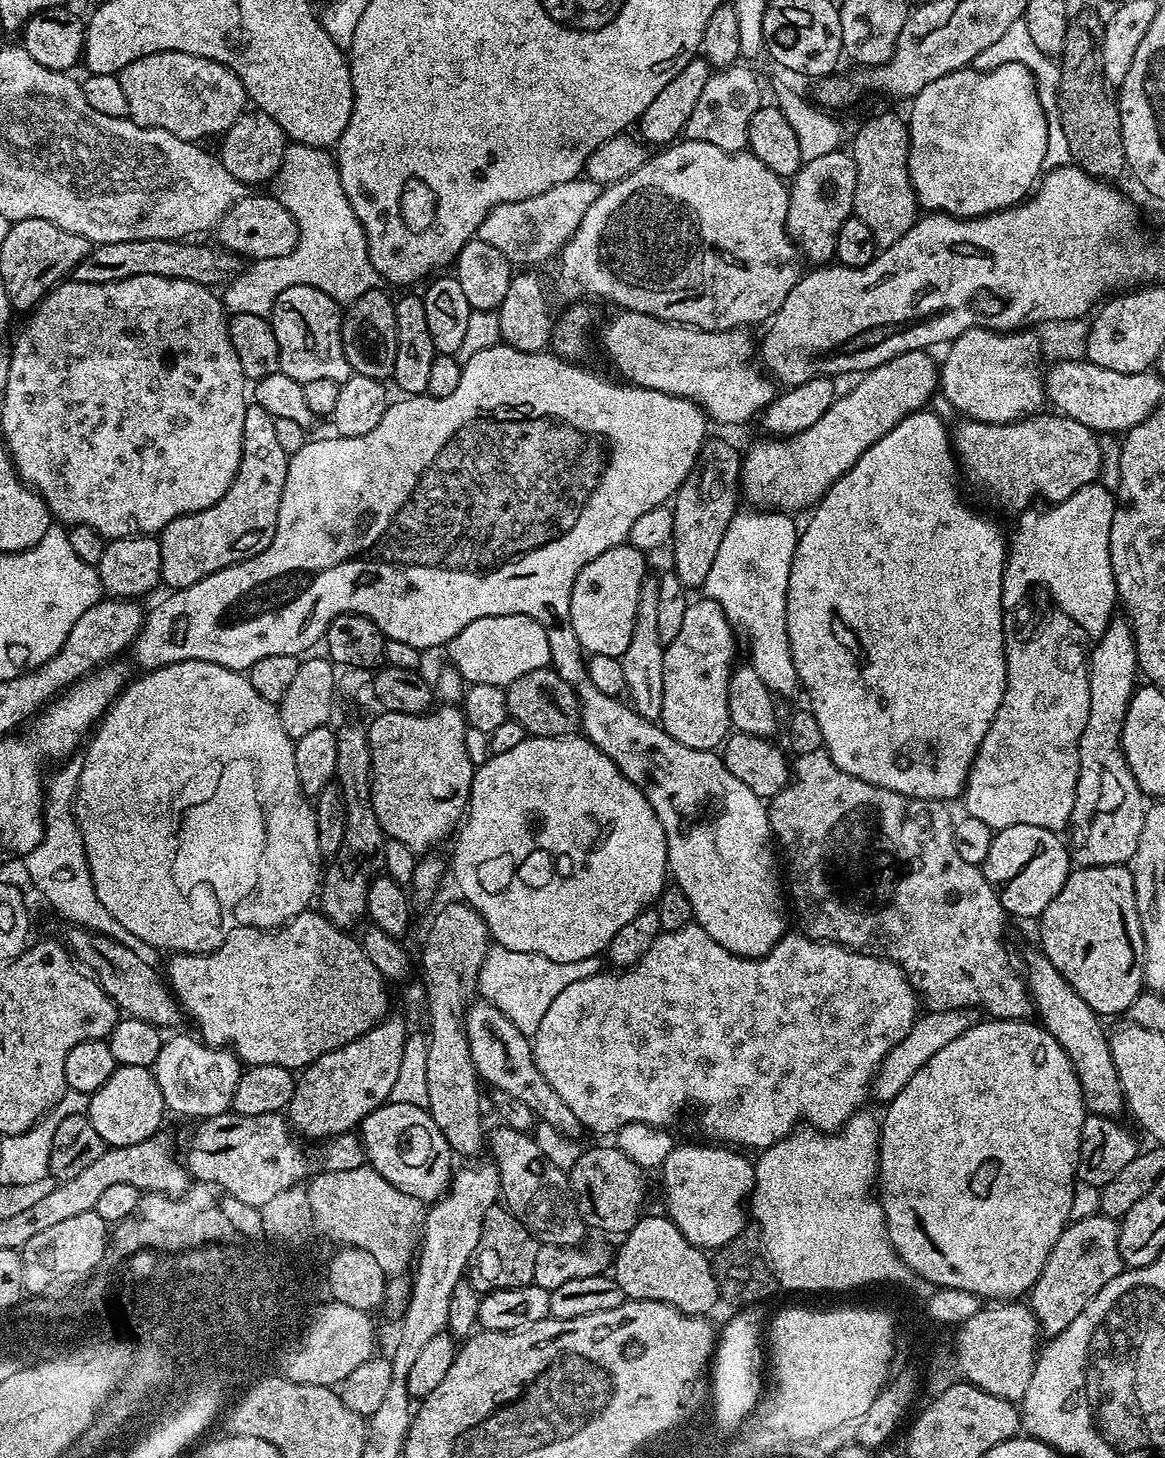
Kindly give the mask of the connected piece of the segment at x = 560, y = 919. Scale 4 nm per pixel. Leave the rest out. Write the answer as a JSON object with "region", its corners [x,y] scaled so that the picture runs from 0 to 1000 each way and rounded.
{"region":[[[498,503],[490,505],[453,505],[448,509],[445,509],[445,512],[441,512],[441,514],[434,514],[434,517],[427,517],[427,519],[420,518],[418,521],[419,522],[413,527],[411,525],[405,530],[405,541],[402,545],[400,559],[397,560],[397,564],[390,573],[391,580],[388,582],[386,601],[387,603],[388,601],[391,603],[391,606],[395,608],[396,613],[398,614],[396,615],[397,619],[404,621],[414,629],[419,636],[420,643],[428,650],[437,650],[442,653],[462,654],[463,656],[472,657],[476,660],[500,660],[507,656],[515,656],[521,651],[522,647],[527,643],[527,641],[530,641],[530,638],[534,638],[534,635],[537,635],[537,632],[541,632],[541,630],[544,630],[544,627],[548,627],[551,623],[562,621],[567,616],[567,612],[572,608],[572,604],[575,601],[573,597],[573,581],[572,580],[572,572],[568,569],[568,564],[565,564],[565,558],[561,558],[561,556],[558,553],[556,548],[551,545],[551,542],[548,539],[544,539],[544,536],[541,536],[541,534],[537,534],[534,531],[534,528],[530,528],[530,525],[527,525],[527,523],[524,523],[524,520],[520,520],[520,517],[517,517],[517,514],[513,514],[504,506]]]}

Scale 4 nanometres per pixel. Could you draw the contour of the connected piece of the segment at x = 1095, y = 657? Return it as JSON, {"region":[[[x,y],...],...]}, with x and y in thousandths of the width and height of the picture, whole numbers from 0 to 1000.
{"region":[[[956,424],[951,431],[940,440],[934,454],[936,492],[932,492],[932,501],[929,501],[929,506],[925,512],[927,527],[925,528],[922,556],[918,563],[918,571],[920,571],[918,587],[929,595],[956,594],[957,593],[967,593],[973,588],[973,583],[977,583],[977,575],[980,572],[984,547],[979,543],[973,531],[970,531],[970,525],[967,523],[965,515],[961,513],[961,504],[967,492],[967,487],[977,469],[975,464],[977,464],[975,438],[972,434],[972,429],[967,425]]]}

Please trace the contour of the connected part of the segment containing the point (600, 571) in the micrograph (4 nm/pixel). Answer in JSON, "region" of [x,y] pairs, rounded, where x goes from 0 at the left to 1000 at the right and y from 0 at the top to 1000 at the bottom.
{"region":[[[536,372],[520,377],[520,380],[513,380],[513,383],[500,388],[496,396],[493,396],[493,405],[489,407],[489,427],[502,448],[520,449],[531,451],[541,442],[545,422],[548,421],[548,405],[551,405],[552,399],[557,394],[556,387],[553,384],[555,384],[554,379],[548,379],[543,373]]]}

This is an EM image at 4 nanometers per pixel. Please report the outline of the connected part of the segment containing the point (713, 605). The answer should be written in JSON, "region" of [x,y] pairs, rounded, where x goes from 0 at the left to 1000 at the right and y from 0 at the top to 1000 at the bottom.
{"region":[[[600,411],[591,414],[582,438],[570,445],[568,483],[565,494],[575,506],[585,509],[585,512],[609,516],[617,514],[627,504],[628,493],[625,468],[633,455],[633,434],[616,413]]]}

